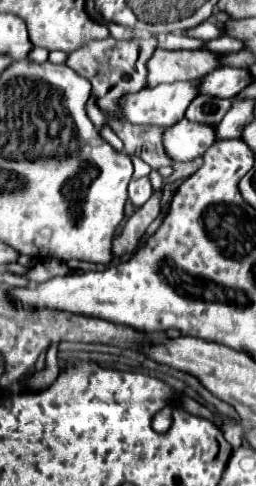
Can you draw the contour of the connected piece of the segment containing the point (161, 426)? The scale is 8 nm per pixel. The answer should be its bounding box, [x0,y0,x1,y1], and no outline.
[152,407,172,433]

